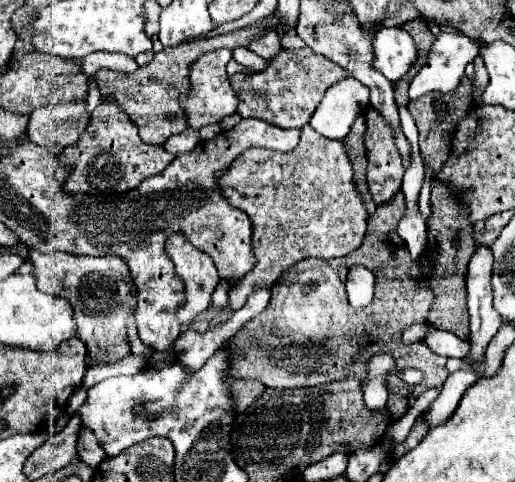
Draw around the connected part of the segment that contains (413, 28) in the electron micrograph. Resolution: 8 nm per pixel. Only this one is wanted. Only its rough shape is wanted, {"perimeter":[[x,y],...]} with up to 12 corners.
{"perimeter":[[421,18],[405,24],[419,48],[419,60],[427,62],[435,36]]}

